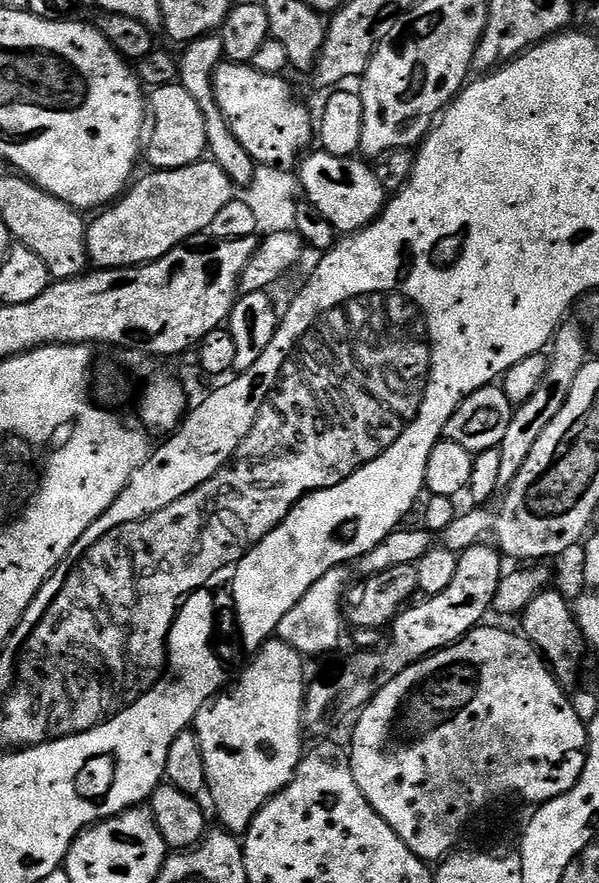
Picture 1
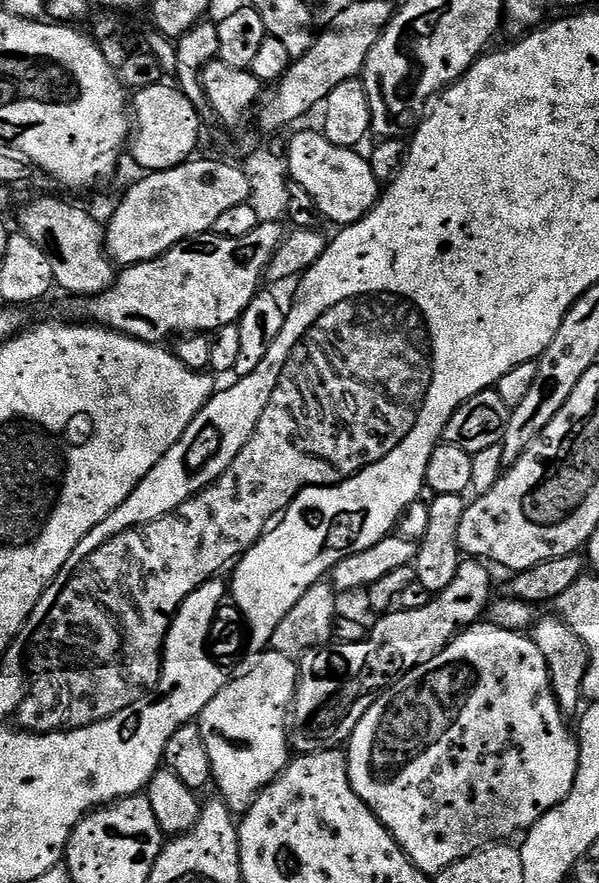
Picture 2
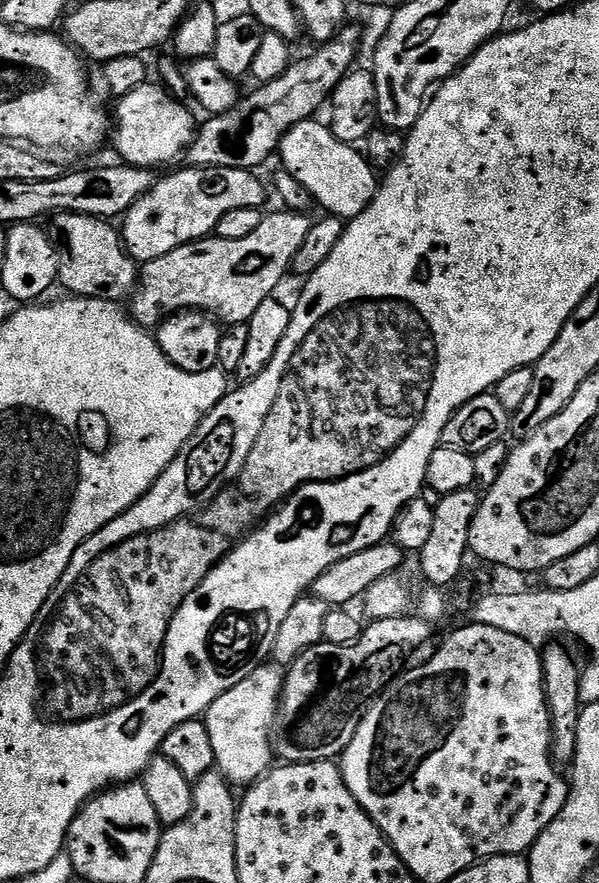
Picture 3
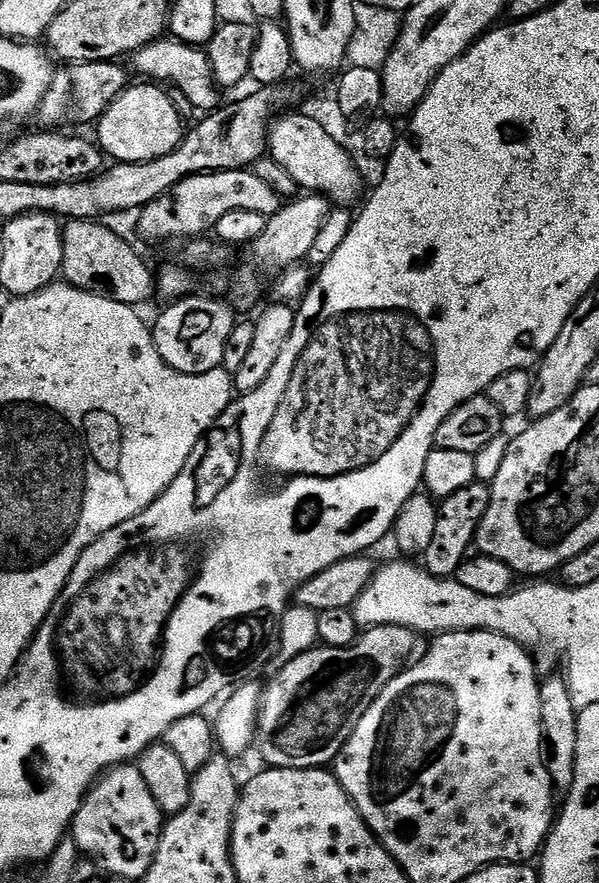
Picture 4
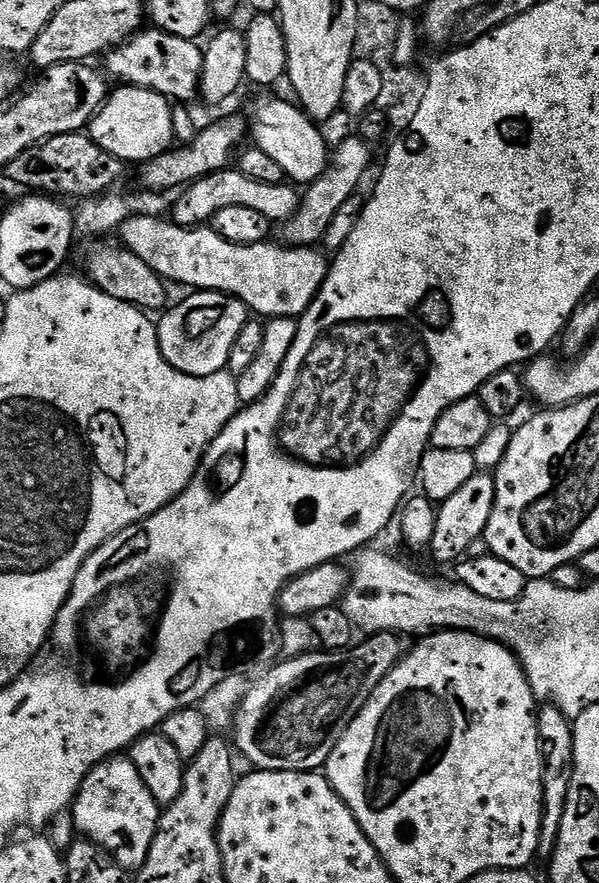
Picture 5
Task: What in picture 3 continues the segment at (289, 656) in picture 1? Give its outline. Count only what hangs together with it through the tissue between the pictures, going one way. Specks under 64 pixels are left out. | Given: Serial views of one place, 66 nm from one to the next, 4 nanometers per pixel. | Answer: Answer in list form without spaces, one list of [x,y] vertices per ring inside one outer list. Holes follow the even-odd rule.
[[[261,663],[254,674],[242,678],[238,686],[219,696],[203,717],[210,730],[216,768],[233,786],[251,786],[273,767],[272,729],[280,708],[280,696],[284,692],[284,678],[285,673],[275,663]]]

